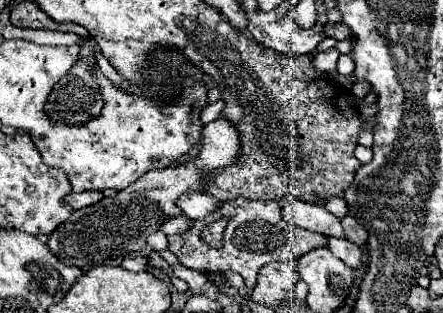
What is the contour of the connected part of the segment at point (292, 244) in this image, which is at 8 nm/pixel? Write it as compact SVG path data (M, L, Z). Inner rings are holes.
M231 200L223 210L217 210L209 220L205 222L193 222L193 226L185 234L177 234L169 238L169 250L177 254L179 262L185 264L187 268L199 270L199 272L227 272L233 270L243 276L245 286L253 288L257 280L257 272L263 264L273 262L273 260L285 260L285 262L297 262L299 256L303 256L307 250L325 246L323 236L303 230L299 226L291 226L289 222L283 222L281 208L275 200L265 200L265 202L255 202L255 200ZM227 218L227 228L223 232L223 244L219 248L213 248L201 238L203 228L207 226L209 220L221 220Z

